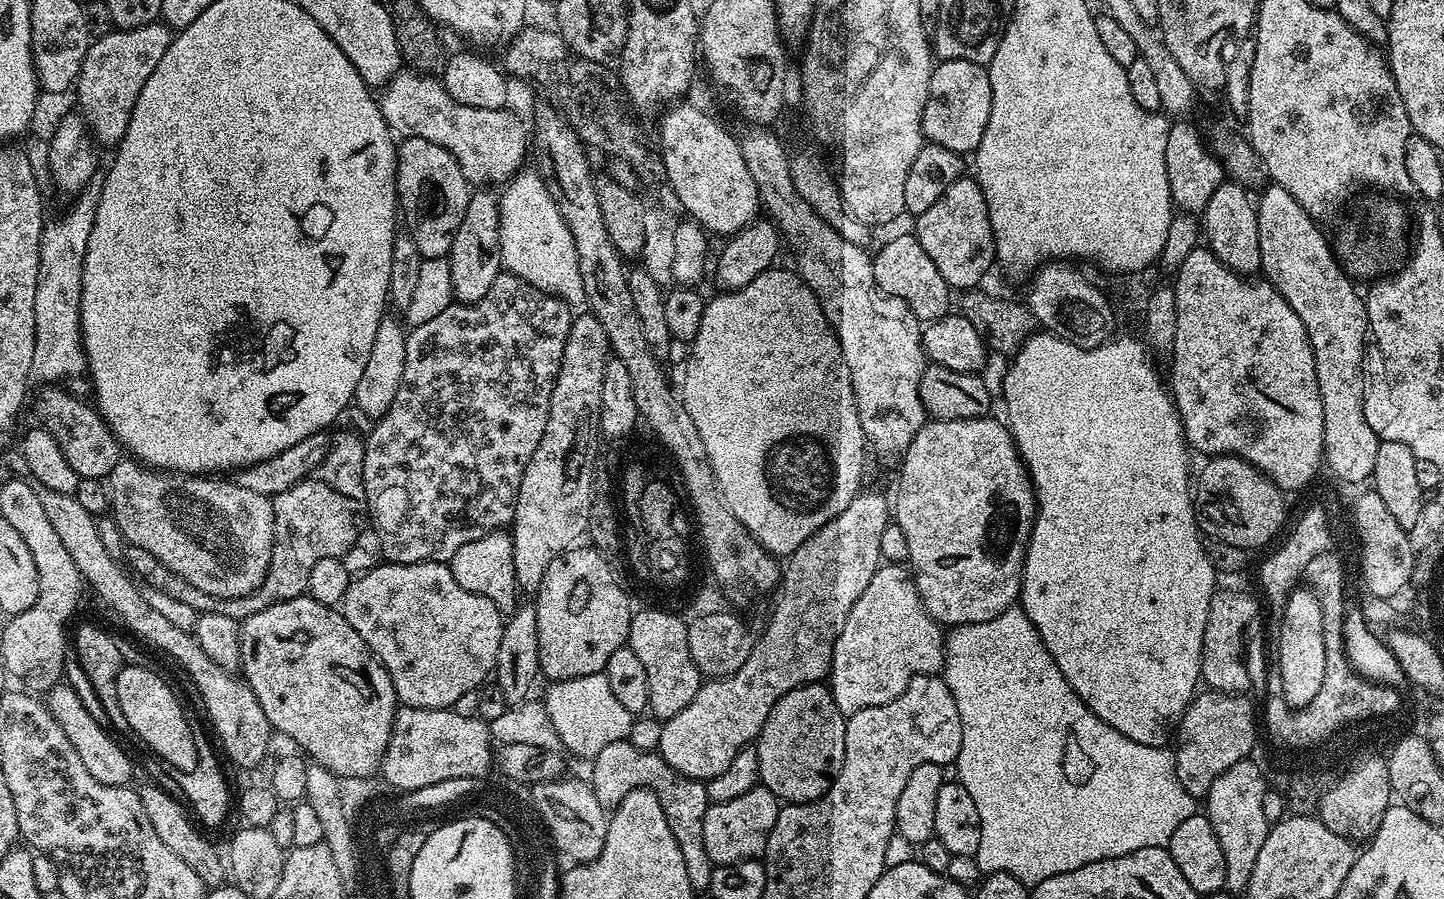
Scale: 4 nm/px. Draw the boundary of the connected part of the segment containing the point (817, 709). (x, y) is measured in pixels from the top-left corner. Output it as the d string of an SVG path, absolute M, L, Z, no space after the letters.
M823 683L803 684L786 693L770 710L754 744L760 763L760 784L789 804L809 804L812 800L819 800L832 785L832 778L844 761L845 719L831 691Z

